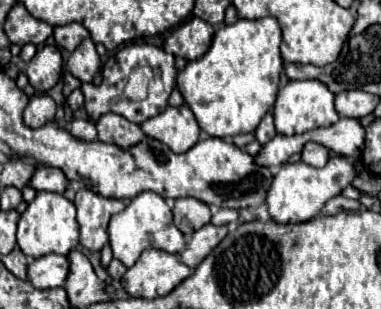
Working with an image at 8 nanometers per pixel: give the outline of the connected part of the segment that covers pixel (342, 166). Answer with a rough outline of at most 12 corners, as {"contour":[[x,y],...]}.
{"contour":[[356,161],[286,163],[266,197],[276,223],[310,221],[356,177]]}

